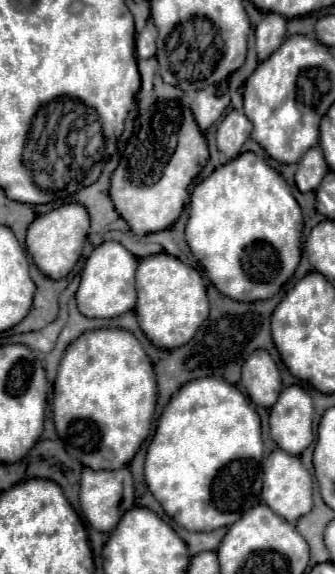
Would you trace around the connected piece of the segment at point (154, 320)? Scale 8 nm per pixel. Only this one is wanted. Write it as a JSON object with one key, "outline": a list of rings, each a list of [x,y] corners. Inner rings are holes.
{"outline":[[[167,253],[141,259],[137,267],[135,315],[149,341],[161,349],[177,349],[191,341],[199,325],[209,317],[209,301],[199,271]]]}

